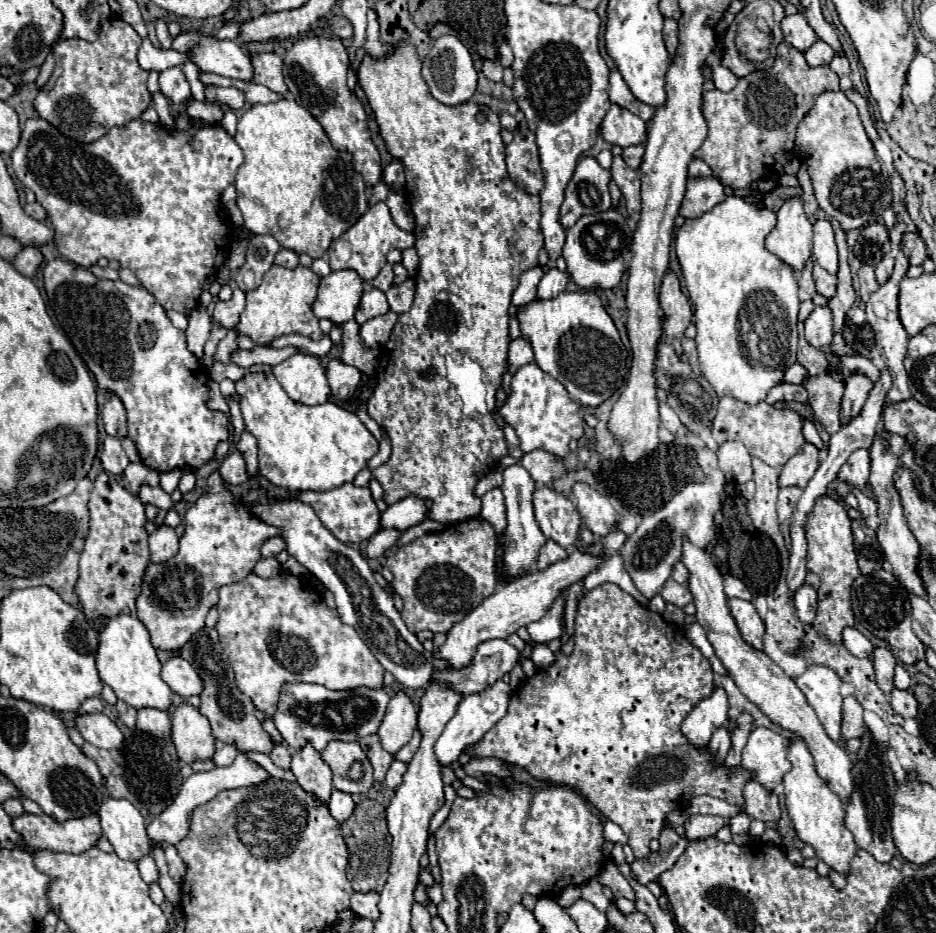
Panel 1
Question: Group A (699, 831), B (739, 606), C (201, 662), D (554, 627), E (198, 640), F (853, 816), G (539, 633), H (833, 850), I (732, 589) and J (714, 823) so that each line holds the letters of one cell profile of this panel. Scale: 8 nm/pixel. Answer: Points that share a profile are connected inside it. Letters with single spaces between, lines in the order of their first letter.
A J
B
C E
D G
F
H
I

